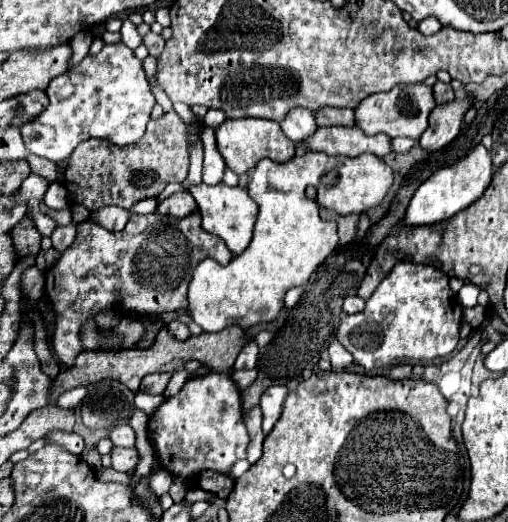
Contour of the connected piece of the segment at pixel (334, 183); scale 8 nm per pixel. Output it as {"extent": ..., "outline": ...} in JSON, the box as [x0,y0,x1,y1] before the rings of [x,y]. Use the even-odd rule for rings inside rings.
{"extent":[189,151,393,333],"outline":[[[307,151],[303,155],[295,155],[287,163],[275,163],[271,159],[261,159],[251,175],[247,193],[259,205],[257,223],[253,229],[253,241],[249,247],[233,257],[233,261],[223,267],[215,259],[203,259],[191,277],[189,283],[189,309],[193,321],[205,333],[219,333],[229,329],[231,325],[239,325],[239,329],[251,329],[261,323],[275,321],[283,309],[283,297],[291,287],[299,287],[307,283],[311,273],[329,257],[329,253],[337,247],[337,223],[321,217],[321,209],[331,209],[339,215],[361,215],[367,209],[373,209],[383,203],[387,191],[393,185],[393,169],[383,163],[377,155],[363,153],[359,157],[339,157],[317,151]],[[307,187],[317,189],[317,199],[309,199],[305,195]]]}

